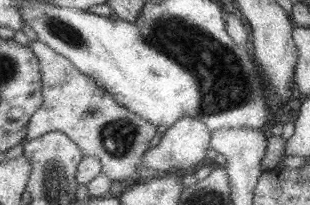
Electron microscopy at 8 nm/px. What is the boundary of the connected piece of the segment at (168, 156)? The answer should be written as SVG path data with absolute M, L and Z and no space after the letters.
M181 116L166 129L159 143L141 156L140 164L159 173L171 170L187 173L204 160L210 135L199 120Z

